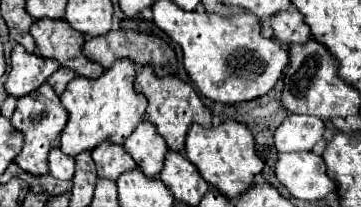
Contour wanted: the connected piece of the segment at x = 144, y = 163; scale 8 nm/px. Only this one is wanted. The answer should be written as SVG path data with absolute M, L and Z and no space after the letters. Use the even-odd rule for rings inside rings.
M147 119L143 123L139 123L139 127L135 127L133 135L127 137L125 149L133 155L135 163L141 167L141 171L145 175L155 177L163 169L167 143L163 143L163 139L159 139L159 135L155 135L155 127L151 127L151 123L147 123Z

